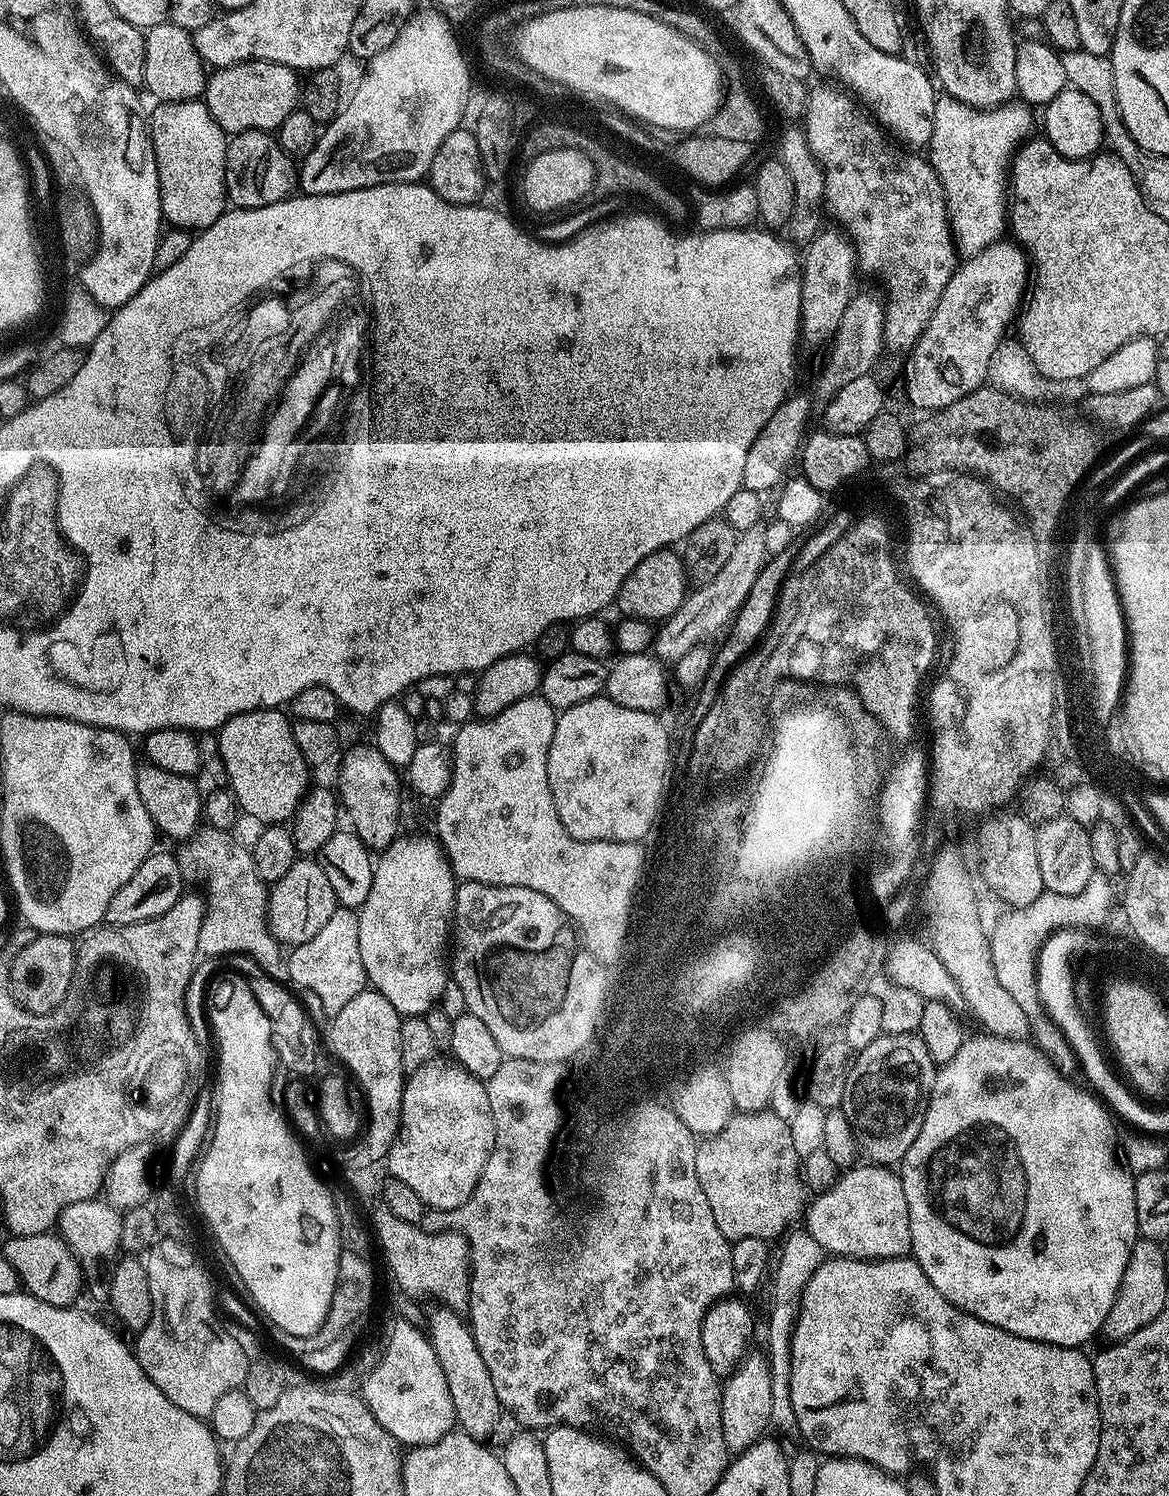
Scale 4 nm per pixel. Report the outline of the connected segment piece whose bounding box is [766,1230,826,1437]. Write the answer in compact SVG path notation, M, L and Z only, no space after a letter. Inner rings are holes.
M789 1231L783 1237L782 1243L784 1245L780 1248L780 1261L777 1264L775 1261L774 1264L776 1281L772 1284L772 1309L768 1312L768 1349L766 1349L766 1355L768 1358L768 1369L770 1370L770 1424L773 1429L776 1427L781 1432L781 1434L779 1433L781 1437L795 1437L798 1433L798 1422L794 1418L794 1402L790 1402L790 1358L792 1357L792 1331L796 1329L796 1315L800 1313L800 1295L806 1290L806 1282L810 1282L814 1270L818 1270L818 1266L823 1264L826 1259L824 1248L818 1246L818 1242L814 1242L814 1238L808 1231L796 1231Z

